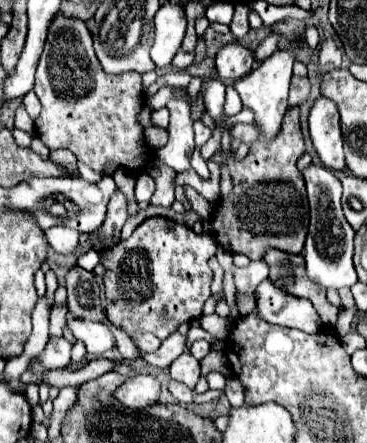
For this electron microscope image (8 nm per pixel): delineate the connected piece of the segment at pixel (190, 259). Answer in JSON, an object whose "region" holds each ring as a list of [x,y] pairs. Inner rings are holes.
{"region":[[[155,216],[143,220],[135,232],[103,252],[107,318],[129,338],[151,332],[167,338],[179,324],[201,316],[205,300],[211,296],[209,258],[215,254],[217,242],[207,234],[195,234],[191,228],[169,218]]]}

